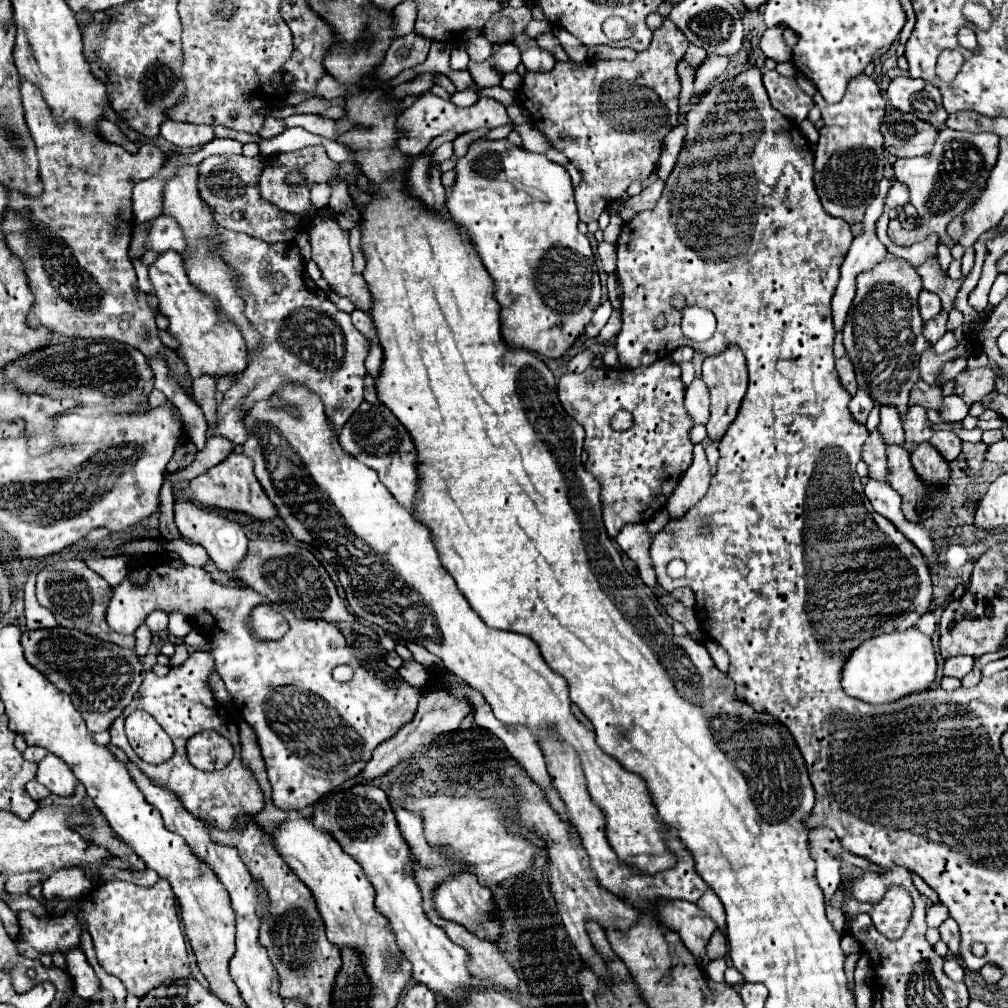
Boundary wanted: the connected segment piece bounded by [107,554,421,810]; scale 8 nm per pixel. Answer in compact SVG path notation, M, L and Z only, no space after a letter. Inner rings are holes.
M159 554L143 556L143 566L137 568L143 568L151 574L149 584L135 586L129 582L129 578L125 578L113 590L113 598L107 608L107 622L119 634L133 634L153 610L163 610L169 614L179 610L187 614L191 622L201 624L199 630L207 630L207 640L213 646L211 656L215 660L215 670L223 678L227 690L231 692L233 704L237 704L241 716L253 726L257 734L265 758L269 784L273 788L271 800L277 808L303 810L305 806L317 802L323 794L337 788L345 780L355 778L371 760L373 750L385 740L393 738L397 730L401 730L405 724L413 720L421 692L403 680L399 680L395 688L387 686L385 680L377 678L373 670L369 670L357 660L337 626L325 620L299 620L289 612L289 634L285 634L277 642L257 642L245 628L245 620L257 604L271 604L269 600L265 600L265 596L253 592L251 588L233 588L217 584L211 580L205 568L171 568L163 560L165 556ZM339 664L349 664L355 668L355 676L351 682L341 684L333 680L331 672Z

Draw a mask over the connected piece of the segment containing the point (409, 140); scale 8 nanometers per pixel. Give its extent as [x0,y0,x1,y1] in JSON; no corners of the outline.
[397,92,511,156]

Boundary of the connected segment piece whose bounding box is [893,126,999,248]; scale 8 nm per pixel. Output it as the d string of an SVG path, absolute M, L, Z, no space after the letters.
M943 126L937 132L937 140L931 152L917 158L897 158L893 164L895 180L909 188L909 200L917 208L921 218L921 228L917 232L937 232L941 240L951 248L951 240L947 238L947 224L963 214L971 202L981 194L989 172L993 170L999 156L999 136L991 132L955 132Z

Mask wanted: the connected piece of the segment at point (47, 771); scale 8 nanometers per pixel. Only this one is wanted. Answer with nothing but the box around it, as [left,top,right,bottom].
[37,754,79,796]

